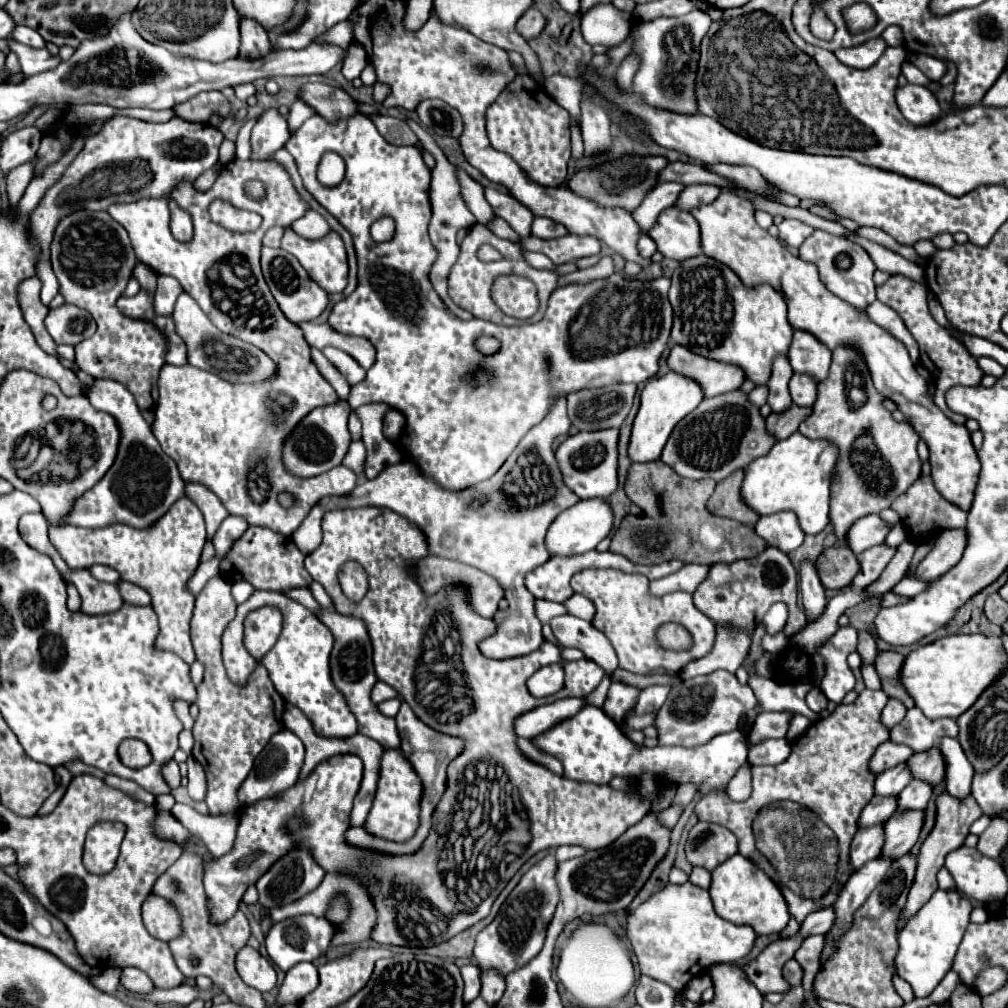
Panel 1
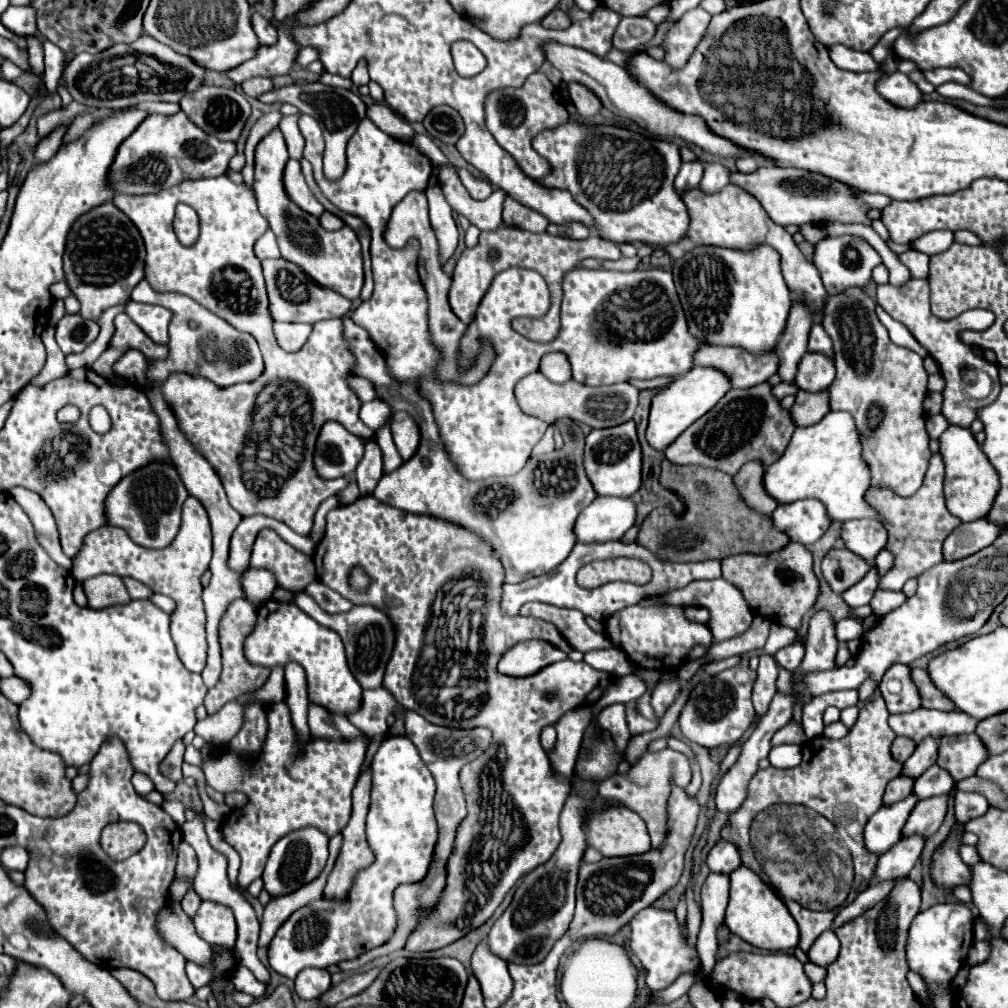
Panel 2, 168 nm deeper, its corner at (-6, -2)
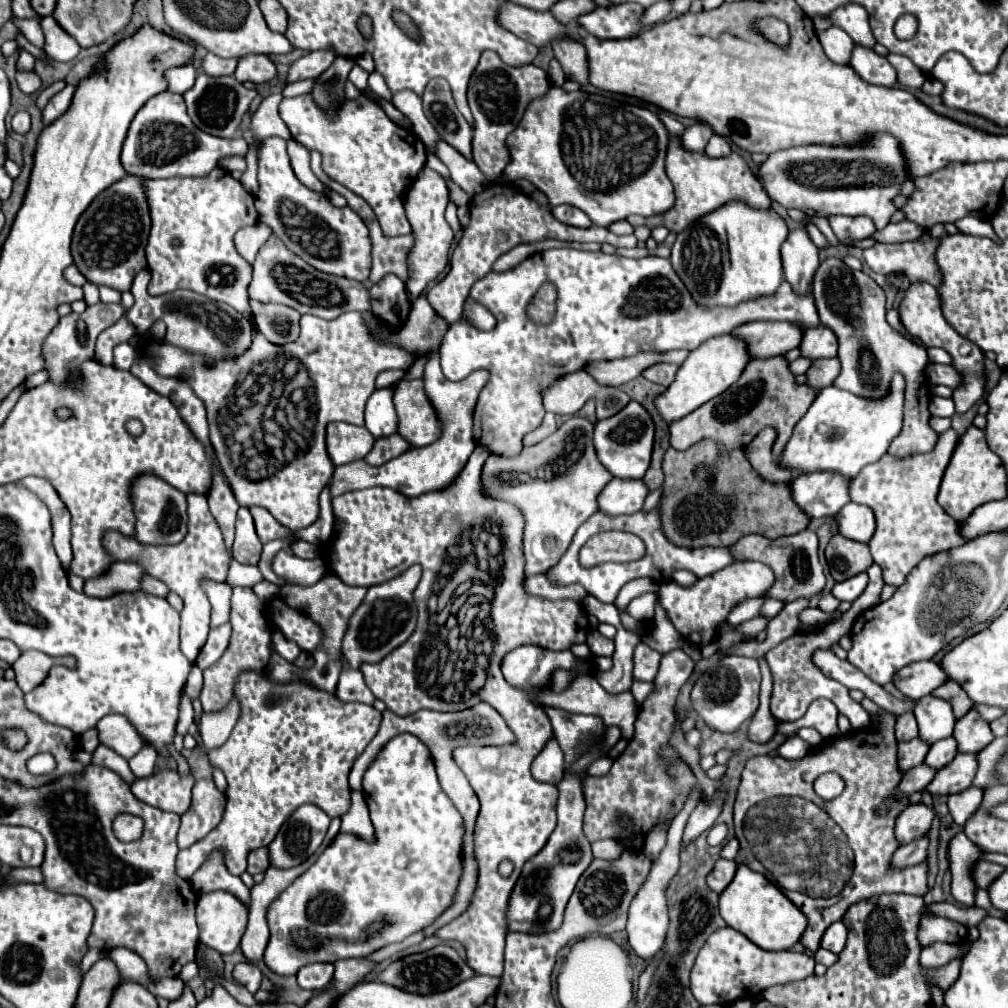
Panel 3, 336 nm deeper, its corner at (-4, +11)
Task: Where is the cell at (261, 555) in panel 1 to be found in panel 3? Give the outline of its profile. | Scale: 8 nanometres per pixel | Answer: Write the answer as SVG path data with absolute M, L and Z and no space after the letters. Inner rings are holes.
M252 506L250 512L252 512L256 532L258 532L258 538L262 544L272 542L272 540L290 540L290 546L292 546L296 542L294 532L290 532L288 528L282 528L282 524L278 524L278 520L266 508Z

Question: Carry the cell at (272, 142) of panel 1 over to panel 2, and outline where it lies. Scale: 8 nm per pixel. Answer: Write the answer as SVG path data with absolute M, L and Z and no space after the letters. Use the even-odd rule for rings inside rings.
M274 129L270 135L266 135L258 147L256 147L256 175L254 175L254 193L258 199L258 209L268 221L270 229L274 231L278 239L278 247L284 259L296 263L300 269L304 269L316 283L336 289L338 293L344 293L348 299L358 299L362 291L362 277L364 277L364 265L362 265L362 249L358 237L354 237L354 231L344 225L338 231L326 231L320 227L318 219L310 213L302 211L284 191L284 167L288 161L288 151L284 137L280 129Z

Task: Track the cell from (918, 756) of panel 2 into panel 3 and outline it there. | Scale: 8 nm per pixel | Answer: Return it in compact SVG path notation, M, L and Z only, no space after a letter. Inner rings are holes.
M924 696L922 700L918 700L914 708L914 716L918 720L920 738L926 740L928 746L932 746L936 740L952 736L956 718L954 718L952 706L946 700Z

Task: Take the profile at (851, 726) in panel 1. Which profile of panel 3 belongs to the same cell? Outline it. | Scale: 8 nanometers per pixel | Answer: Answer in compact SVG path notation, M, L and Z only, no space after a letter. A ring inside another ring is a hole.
M880 714L876 718L878 718L876 728L856 730L848 736L842 734L834 740L826 740L826 744L812 748L800 760L786 760L782 756L772 756L772 754L752 756L744 766L742 782L740 782L738 792L736 792L734 834L740 842L740 852L736 856L738 864L752 864L752 860L754 860L754 854L752 854L750 846L746 844L744 834L742 834L742 820L744 820L750 806L754 806L756 802L762 802L766 798L772 798L772 796L800 796L800 798L812 800L822 810L826 810L828 816L848 836L850 848L854 850L854 874L852 874L848 886L836 898L826 898L826 900L824 898L810 898L810 896L800 894L800 892L784 890L784 894L808 918L808 926L806 926L806 932L802 934L800 942L804 944L804 948L808 948L812 952L818 950L824 930L832 922L840 920L846 914L848 906L852 906L854 902L860 902L860 900L866 900L870 896L878 896L884 892L904 892L904 894L924 896L928 890L928 886L926 886L926 862L922 862L918 866L904 868L904 870L892 870L890 868L890 858L892 858L894 850L898 848L898 842L894 838L894 820L908 806L908 802L902 800L902 804L898 804L888 816L876 814L882 800L886 796L890 796L890 792L894 792L894 788L898 786L898 782L902 778L902 774L898 772L898 762L896 762L896 754L898 754L898 742L894 738L894 720L896 718L892 714ZM830 770L838 772L844 778L846 788L838 798L824 800L814 792L812 784L814 784L818 774L830 772Z

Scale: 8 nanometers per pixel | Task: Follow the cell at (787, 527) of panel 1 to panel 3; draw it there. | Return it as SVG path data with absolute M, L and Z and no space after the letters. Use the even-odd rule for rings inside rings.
M814 472L806 476L796 476L790 482L792 500L810 518L836 516L838 510L850 502L848 486L850 482L834 472Z

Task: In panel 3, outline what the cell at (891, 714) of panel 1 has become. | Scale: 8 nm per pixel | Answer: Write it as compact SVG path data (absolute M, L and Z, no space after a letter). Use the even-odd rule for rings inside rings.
M922 660L908 664L906 668L900 668L894 674L892 684L912 700L920 700L922 696L928 696L934 688L938 688L942 682L946 682L946 674L942 668L932 660Z

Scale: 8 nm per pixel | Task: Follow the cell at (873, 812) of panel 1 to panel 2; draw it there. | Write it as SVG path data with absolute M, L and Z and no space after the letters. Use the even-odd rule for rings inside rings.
M898 775L896 779L892 779L888 783L886 793L884 793L884 803L896 803L896 801L904 799L906 795L912 793L912 787L914 787L914 779L912 777Z

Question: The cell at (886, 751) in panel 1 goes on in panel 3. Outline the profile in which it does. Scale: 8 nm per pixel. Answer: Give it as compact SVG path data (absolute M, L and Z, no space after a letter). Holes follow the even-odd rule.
M908 712L896 718L896 740L898 742L906 742L918 736L918 726L916 726L916 718Z

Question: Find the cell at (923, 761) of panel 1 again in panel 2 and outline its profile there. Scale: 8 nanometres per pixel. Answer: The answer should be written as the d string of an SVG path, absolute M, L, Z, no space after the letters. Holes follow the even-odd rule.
M976 733L960 737L944 737L940 741L938 765L946 769L958 783L964 777L976 773L978 765L988 759L988 751Z

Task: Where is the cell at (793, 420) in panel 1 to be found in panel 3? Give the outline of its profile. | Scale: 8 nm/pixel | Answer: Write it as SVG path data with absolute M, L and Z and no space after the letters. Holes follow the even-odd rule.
M836 358L816 360L806 372L806 386L820 392L820 390L832 386L838 374L840 374L840 362Z

